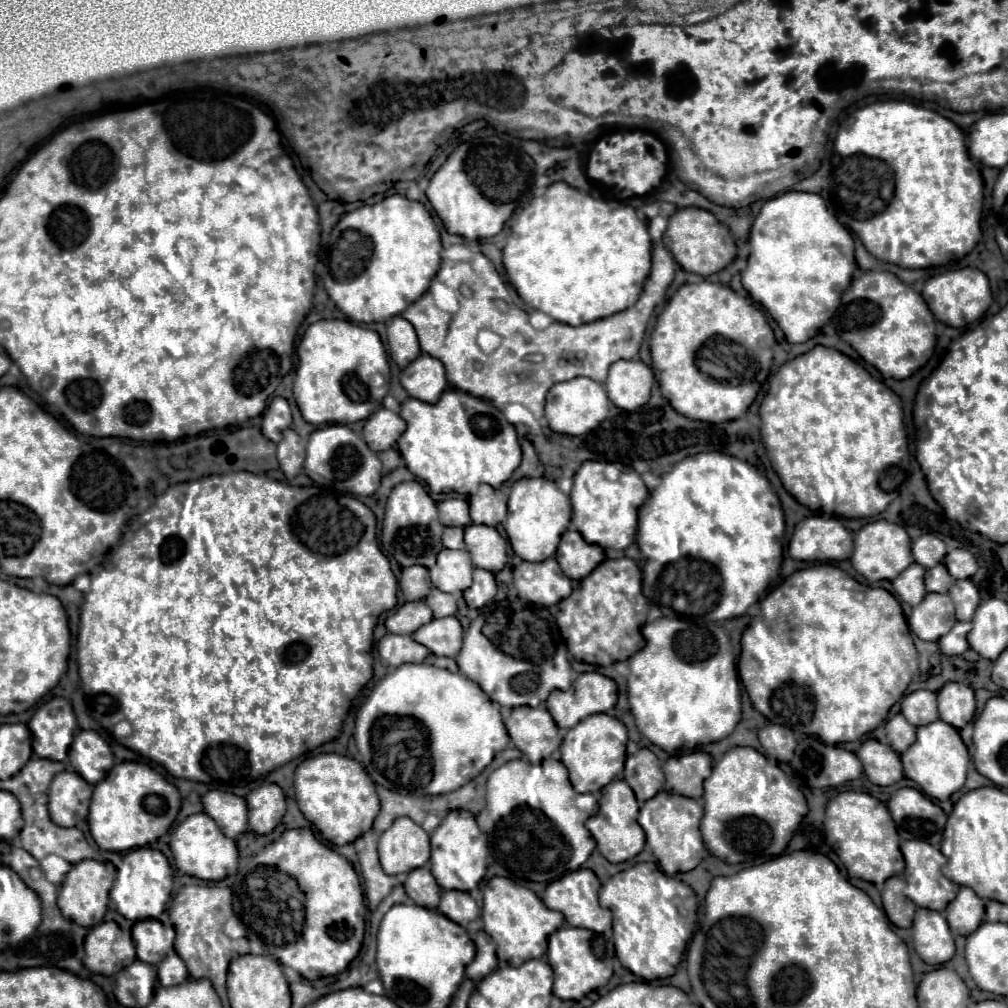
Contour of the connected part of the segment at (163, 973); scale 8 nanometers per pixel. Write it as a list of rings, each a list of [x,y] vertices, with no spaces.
[[[177,954],[165,956],[163,962],[157,966],[157,972],[163,986],[177,986],[179,982],[187,980],[187,966]]]

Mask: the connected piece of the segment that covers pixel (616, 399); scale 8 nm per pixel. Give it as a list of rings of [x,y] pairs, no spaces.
[[[619,360],[609,368],[607,396],[621,410],[637,410],[647,404],[653,380],[653,370],[641,360]]]

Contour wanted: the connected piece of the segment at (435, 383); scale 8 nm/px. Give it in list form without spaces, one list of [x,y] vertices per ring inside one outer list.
[[[421,354],[411,362],[411,366],[403,368],[399,380],[411,398],[419,398],[423,402],[437,402],[447,388],[443,364],[429,354]]]

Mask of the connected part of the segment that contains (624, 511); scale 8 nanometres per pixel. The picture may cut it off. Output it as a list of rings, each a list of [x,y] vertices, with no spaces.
[[[585,461],[575,474],[575,514],[571,516],[571,522],[587,542],[595,542],[603,548],[625,550],[635,542],[637,514],[645,504],[647,494],[647,486],[633,468],[620,462]]]

